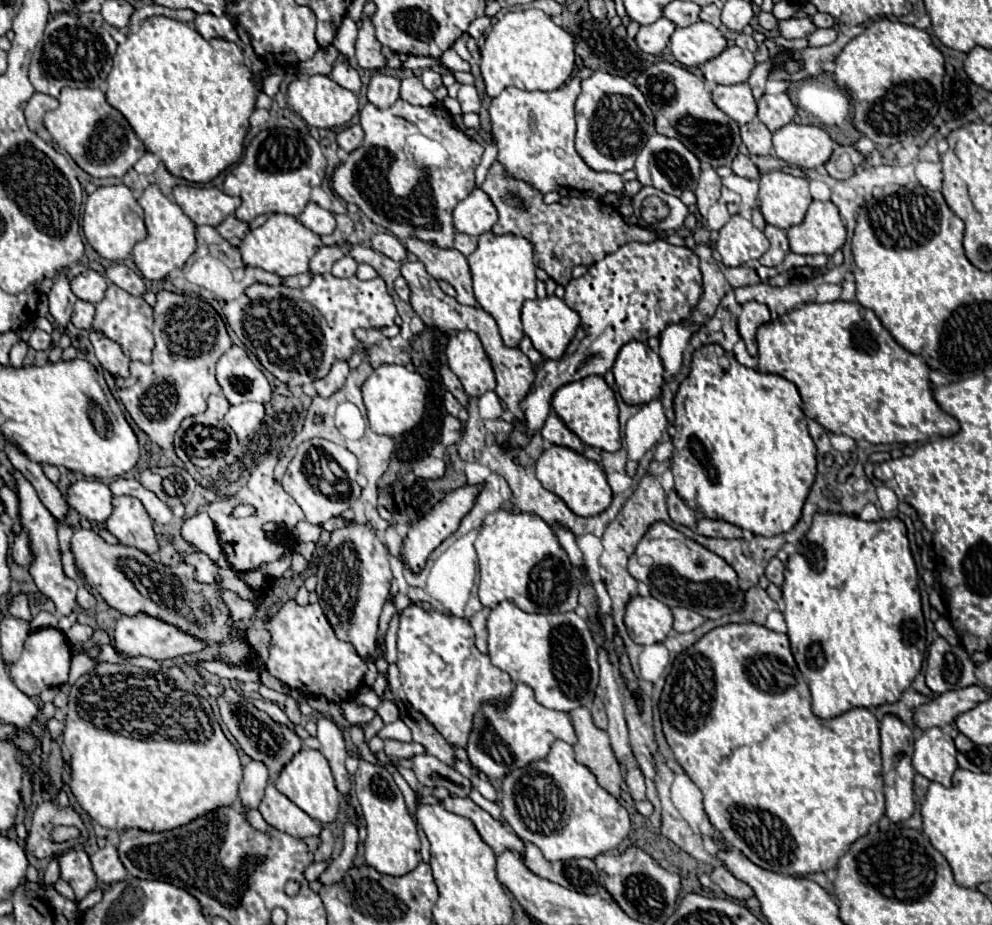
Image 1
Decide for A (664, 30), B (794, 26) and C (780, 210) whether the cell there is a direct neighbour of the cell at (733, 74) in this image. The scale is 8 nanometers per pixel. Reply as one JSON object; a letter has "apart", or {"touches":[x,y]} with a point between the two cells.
{"A":"apart","B":"apart","C":"apart"}

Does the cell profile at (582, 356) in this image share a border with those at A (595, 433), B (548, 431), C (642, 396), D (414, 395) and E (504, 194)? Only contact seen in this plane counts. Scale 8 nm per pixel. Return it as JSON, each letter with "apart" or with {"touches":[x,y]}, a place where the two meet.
{"A":{"touches":[570,382]},"B":{"touches":[544,421]},"C":{"touches":[622,346]},"D":"apart","E":{"touches":[622,245]}}

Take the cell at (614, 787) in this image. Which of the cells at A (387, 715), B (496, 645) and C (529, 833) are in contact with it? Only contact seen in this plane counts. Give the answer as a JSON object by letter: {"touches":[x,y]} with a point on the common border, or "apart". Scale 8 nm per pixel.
{"A":"apart","B":{"touches":[579,707]},"C":{"touches":[593,774]}}

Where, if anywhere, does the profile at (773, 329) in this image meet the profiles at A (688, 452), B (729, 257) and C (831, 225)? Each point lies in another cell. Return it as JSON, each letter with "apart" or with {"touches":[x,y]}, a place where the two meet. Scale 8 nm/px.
{"A":{"touches":[788,381]},"B":"apart","C":"apart"}

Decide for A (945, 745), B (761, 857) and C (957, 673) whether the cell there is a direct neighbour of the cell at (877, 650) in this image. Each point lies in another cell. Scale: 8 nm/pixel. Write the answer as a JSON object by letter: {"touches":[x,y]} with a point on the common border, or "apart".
{"A":"apart","B":{"touches":[810,690]},"C":{"touches":[924,658]}}

